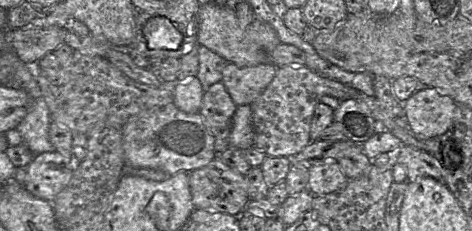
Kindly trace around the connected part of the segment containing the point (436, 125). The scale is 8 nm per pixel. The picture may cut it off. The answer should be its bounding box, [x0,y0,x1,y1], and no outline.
[404,87,456,137]

